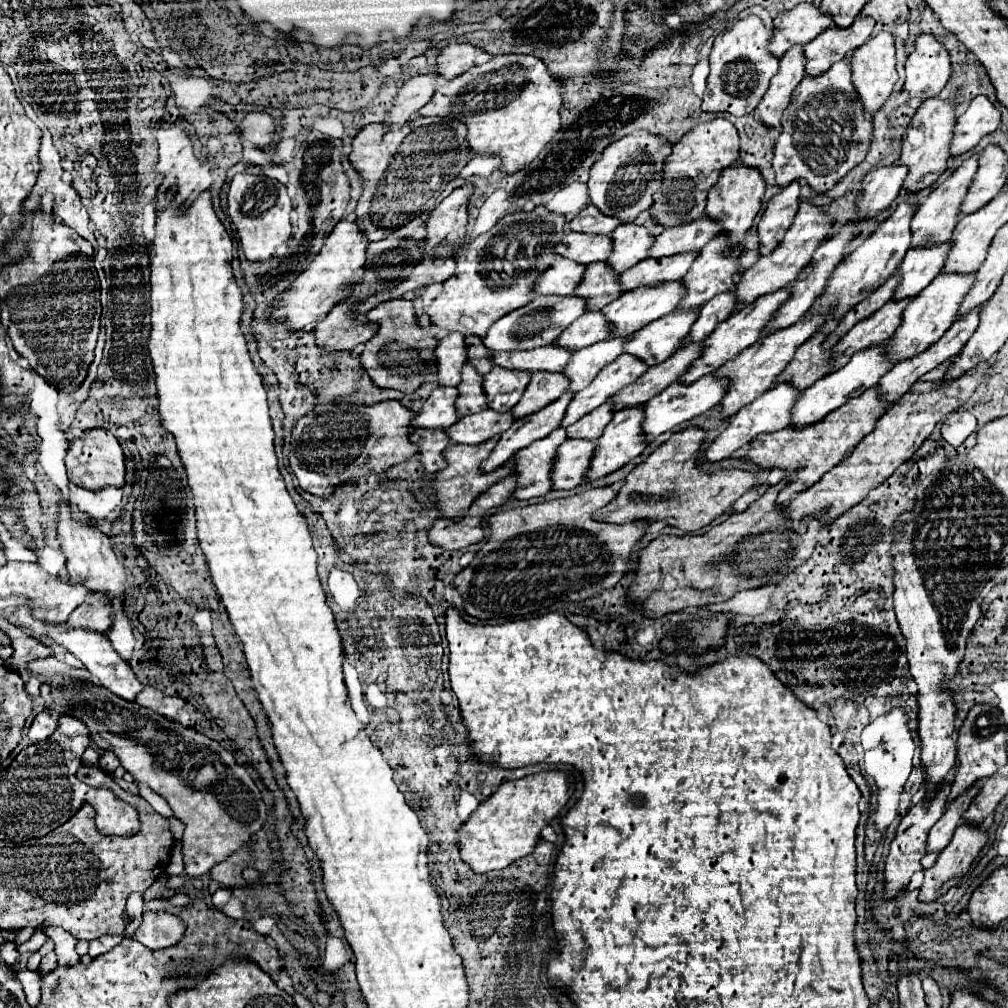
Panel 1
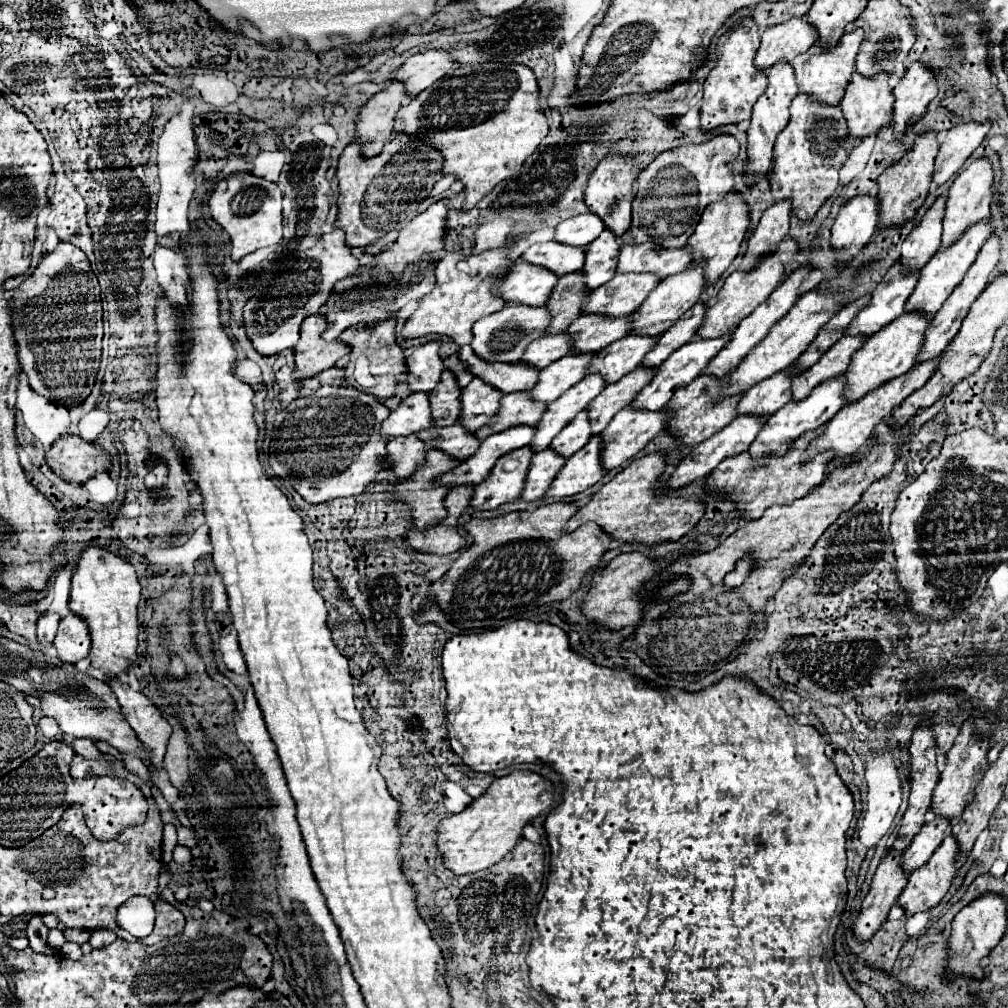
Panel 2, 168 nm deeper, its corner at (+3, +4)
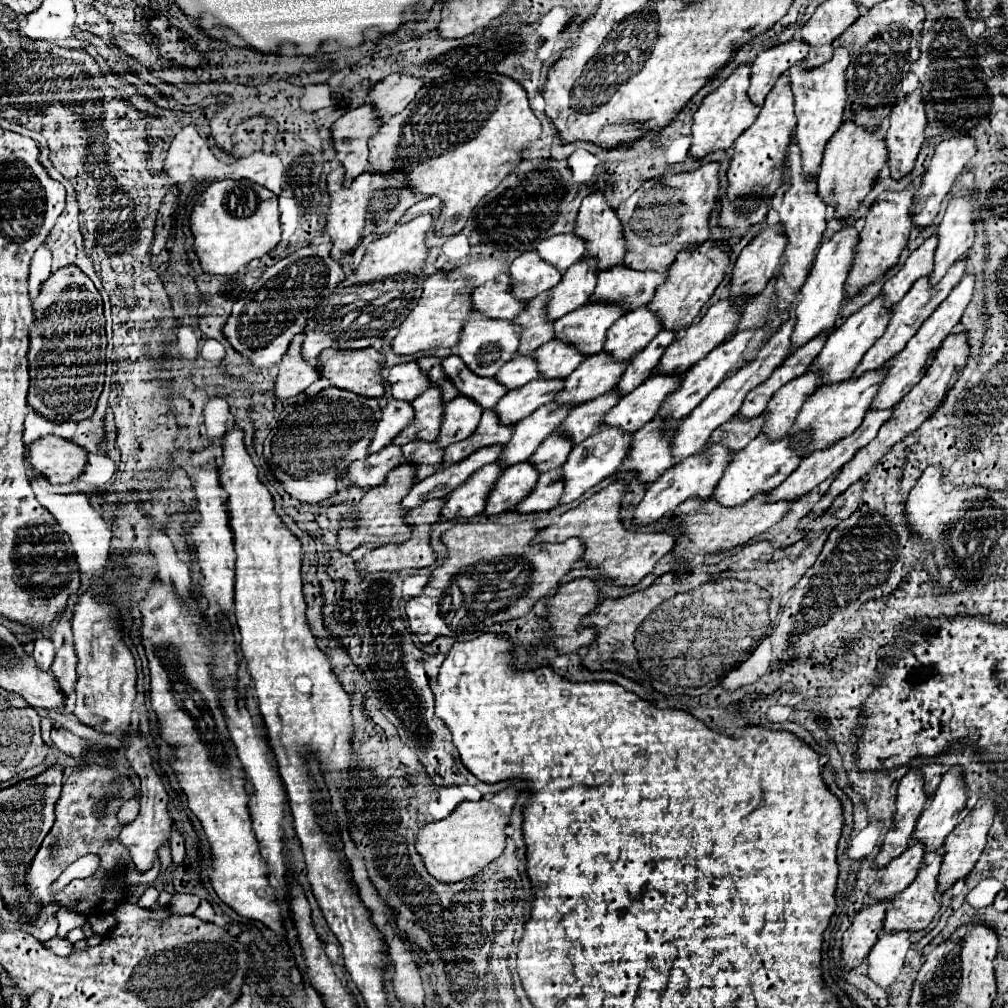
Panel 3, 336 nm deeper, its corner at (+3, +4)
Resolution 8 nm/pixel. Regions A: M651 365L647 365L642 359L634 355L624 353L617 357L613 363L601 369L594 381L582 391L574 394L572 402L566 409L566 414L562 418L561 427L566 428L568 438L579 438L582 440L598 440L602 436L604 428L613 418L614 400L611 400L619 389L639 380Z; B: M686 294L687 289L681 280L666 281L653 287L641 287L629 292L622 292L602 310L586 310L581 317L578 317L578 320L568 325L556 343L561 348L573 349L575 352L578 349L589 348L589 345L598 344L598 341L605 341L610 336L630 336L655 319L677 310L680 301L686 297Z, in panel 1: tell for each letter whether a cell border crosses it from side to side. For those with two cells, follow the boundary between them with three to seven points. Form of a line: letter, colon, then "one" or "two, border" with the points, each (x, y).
A: two, border (610, 400), (606, 399), (566, 428)
B: two, border (602, 310), (601, 313), (613, 325), (613, 335)

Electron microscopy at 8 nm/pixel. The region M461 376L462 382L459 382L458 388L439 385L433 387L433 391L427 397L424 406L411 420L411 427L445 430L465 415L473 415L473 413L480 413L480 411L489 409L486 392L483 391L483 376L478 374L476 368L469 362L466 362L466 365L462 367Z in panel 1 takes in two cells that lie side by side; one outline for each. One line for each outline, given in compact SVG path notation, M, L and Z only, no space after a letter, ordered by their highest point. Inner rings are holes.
M469 362L462 367L461 376L462 382L457 388L459 395L455 401L459 418L489 409L486 392L483 391L483 376Z
M434 386L424 406L411 420L411 427L432 430L450 428L459 419L458 410L455 408L458 395L457 387Z

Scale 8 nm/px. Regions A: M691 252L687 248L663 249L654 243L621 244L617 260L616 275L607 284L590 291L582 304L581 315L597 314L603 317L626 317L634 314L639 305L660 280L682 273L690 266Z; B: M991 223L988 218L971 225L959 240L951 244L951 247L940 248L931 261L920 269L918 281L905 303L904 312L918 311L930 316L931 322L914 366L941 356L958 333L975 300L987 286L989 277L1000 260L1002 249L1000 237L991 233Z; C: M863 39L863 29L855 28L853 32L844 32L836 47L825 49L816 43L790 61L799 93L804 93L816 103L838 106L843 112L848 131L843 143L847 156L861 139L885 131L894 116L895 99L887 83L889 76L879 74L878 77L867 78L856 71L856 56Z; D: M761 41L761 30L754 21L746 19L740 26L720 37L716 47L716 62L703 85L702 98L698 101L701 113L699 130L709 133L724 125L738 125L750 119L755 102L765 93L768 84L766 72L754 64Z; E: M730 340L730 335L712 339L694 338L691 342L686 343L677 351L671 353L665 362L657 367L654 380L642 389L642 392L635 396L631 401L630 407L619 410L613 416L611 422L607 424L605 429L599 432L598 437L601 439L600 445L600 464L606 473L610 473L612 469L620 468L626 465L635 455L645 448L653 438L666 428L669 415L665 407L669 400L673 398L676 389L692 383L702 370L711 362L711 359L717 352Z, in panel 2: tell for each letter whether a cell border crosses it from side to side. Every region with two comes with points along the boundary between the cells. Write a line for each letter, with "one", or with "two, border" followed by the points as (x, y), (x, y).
A: two, border (616, 273), (650, 272), (660, 279)
B: two, border (992, 234), (982, 244), (961, 280), (931, 317)
C: two, border (855, 69), (851, 73), (850, 81), (838, 105)
D: one
E: two, border (629, 407), (647, 410), (664, 408)

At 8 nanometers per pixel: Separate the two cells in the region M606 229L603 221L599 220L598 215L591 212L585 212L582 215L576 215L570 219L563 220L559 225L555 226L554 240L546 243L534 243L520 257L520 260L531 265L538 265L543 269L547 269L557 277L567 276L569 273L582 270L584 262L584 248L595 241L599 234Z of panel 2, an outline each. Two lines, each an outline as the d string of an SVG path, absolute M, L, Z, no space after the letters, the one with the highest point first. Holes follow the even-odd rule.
M585 212L570 219L563 220L555 226L554 241L557 243L571 245L576 248L586 248L592 241L595 241L599 234L606 229L603 221L598 215Z
M554 240L530 246L521 255L520 260L547 269L559 278L582 270L584 248L571 247Z

